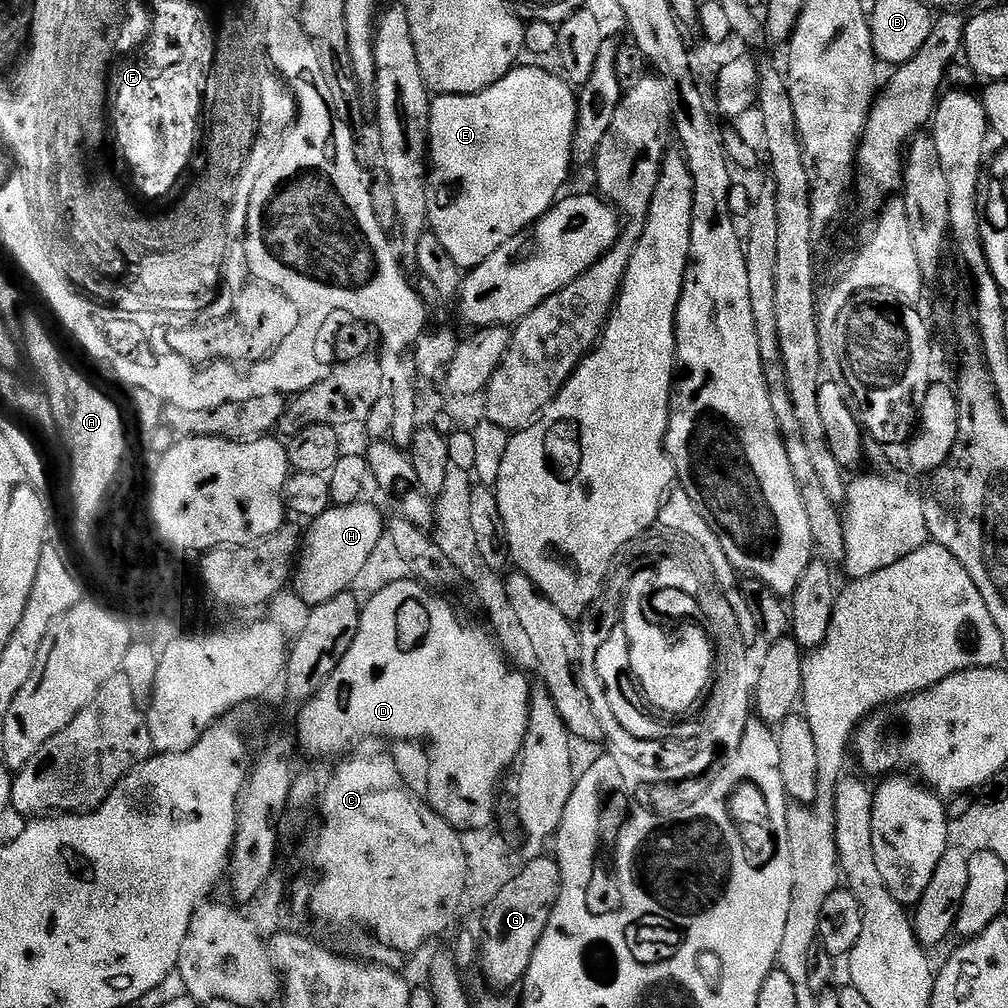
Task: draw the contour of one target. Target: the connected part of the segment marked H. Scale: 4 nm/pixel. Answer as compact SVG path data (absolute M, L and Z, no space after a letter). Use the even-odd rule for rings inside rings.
M360 500L355 504L330 506L311 521L311 530L305 531L292 575L292 590L309 608L321 605L338 594L349 591L357 583L370 555L386 533L386 519L384 520L381 512L374 505L364 503L365 501Z

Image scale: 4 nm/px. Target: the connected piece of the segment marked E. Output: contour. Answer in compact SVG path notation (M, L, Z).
M517 66L486 90L469 96L437 95L431 101L428 138L434 198L429 202L428 222L435 243L446 246L446 254L461 270L486 262L494 250L531 228L565 191L568 171L574 168L578 96L567 79L557 76L544 68Z

